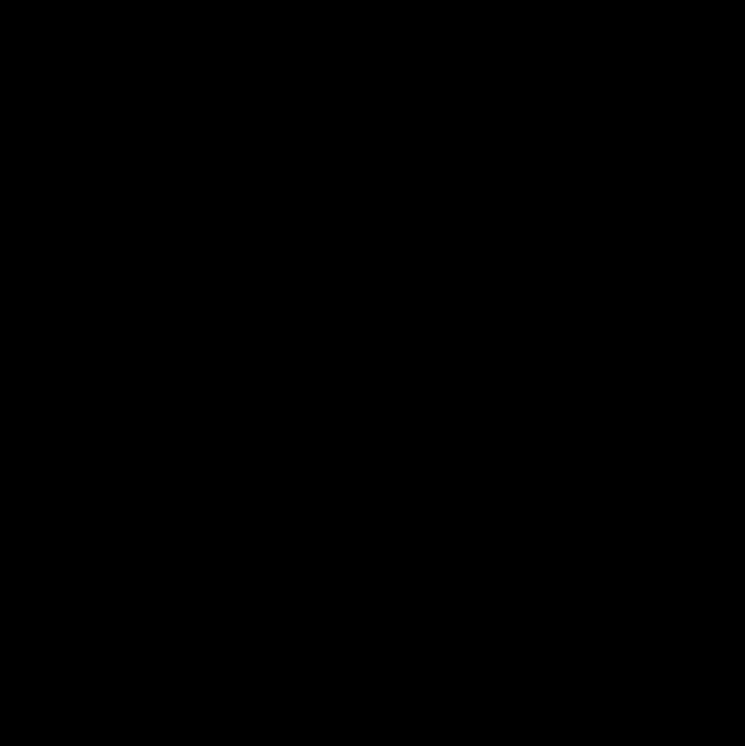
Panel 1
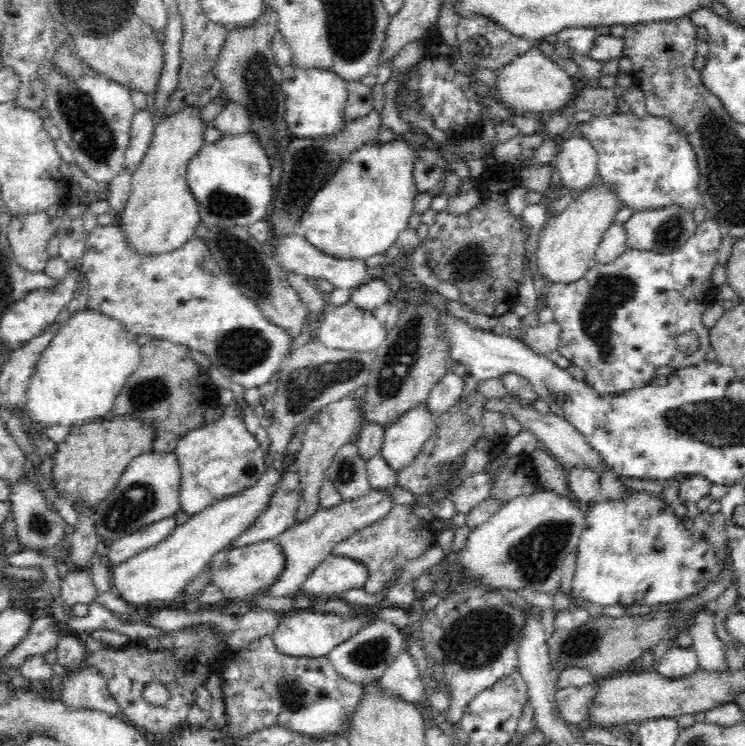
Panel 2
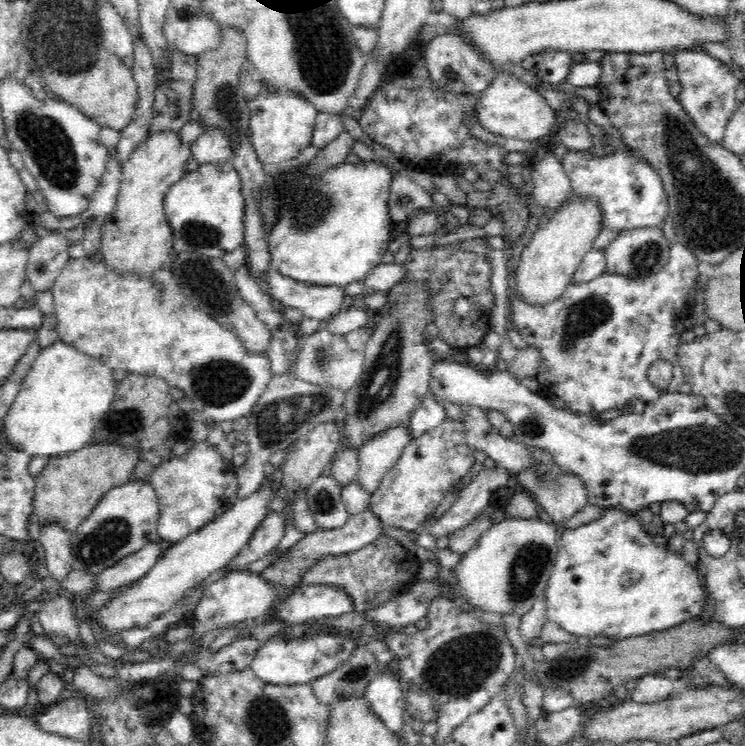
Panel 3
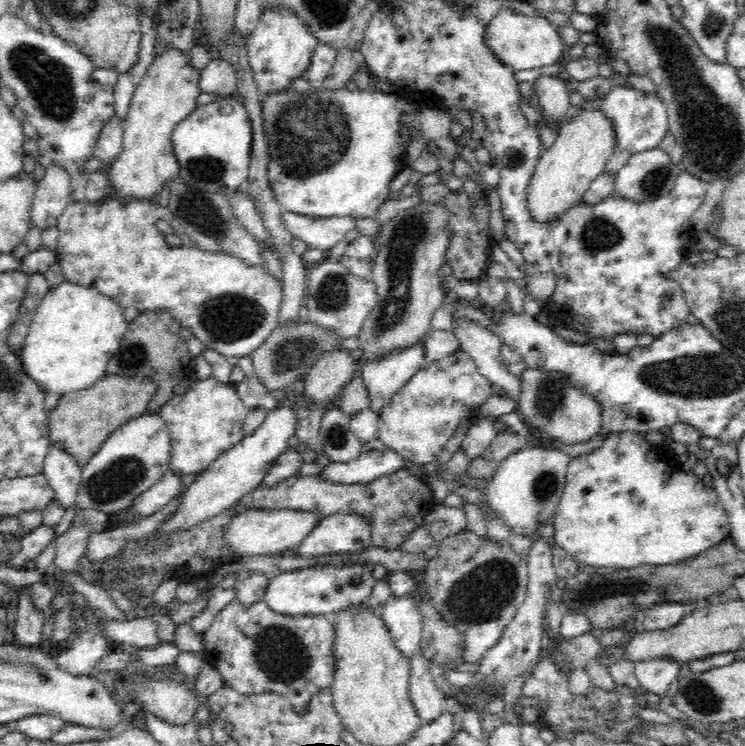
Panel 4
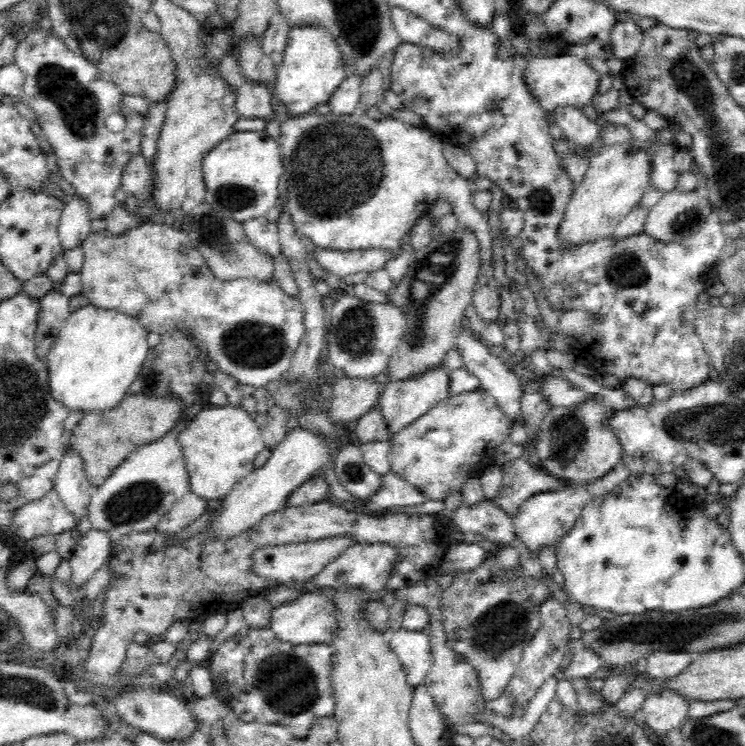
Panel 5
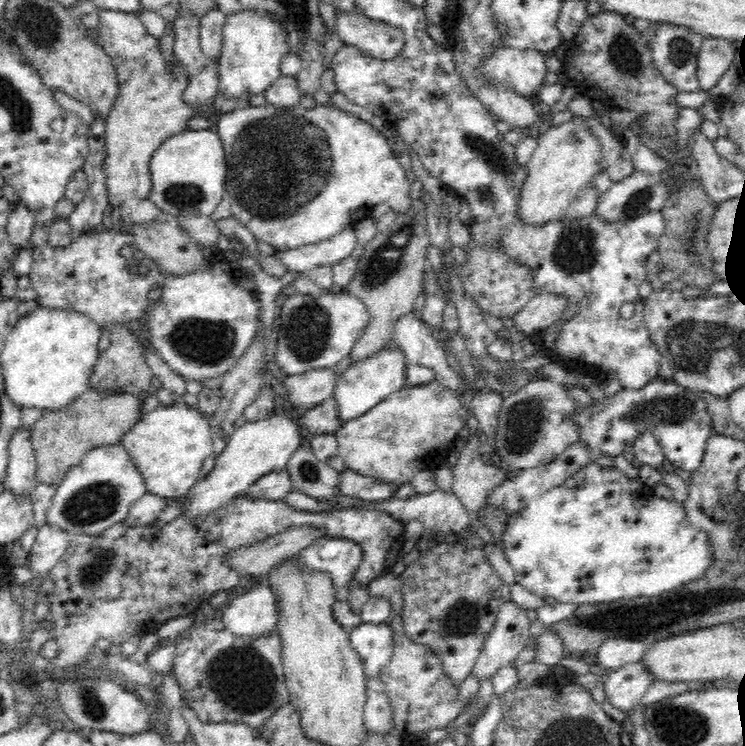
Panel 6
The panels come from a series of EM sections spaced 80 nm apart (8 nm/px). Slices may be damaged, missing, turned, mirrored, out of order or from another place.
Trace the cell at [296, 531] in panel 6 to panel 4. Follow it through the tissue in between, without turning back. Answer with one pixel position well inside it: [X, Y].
[254, 533]

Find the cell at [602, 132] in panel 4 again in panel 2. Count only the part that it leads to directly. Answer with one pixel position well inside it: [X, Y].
[568, 246]

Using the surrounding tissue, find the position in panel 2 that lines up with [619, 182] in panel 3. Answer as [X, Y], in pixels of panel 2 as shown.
[648, 154]

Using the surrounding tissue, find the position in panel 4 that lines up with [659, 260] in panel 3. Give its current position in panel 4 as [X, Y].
[663, 186]

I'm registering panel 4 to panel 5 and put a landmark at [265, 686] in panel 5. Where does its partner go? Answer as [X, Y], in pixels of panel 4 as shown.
[258, 655]

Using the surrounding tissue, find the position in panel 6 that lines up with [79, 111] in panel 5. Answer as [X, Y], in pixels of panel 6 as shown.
[20, 116]

